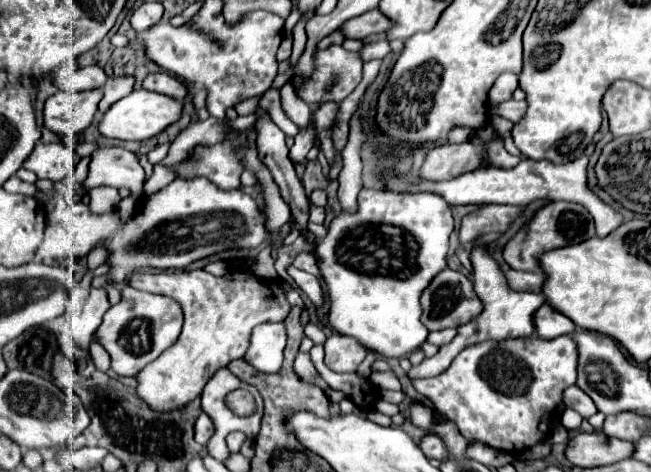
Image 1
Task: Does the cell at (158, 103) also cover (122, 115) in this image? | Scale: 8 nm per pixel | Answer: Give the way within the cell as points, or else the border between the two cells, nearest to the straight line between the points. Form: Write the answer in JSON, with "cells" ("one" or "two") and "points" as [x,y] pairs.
{"cells":"one","points":[[139,108]]}

